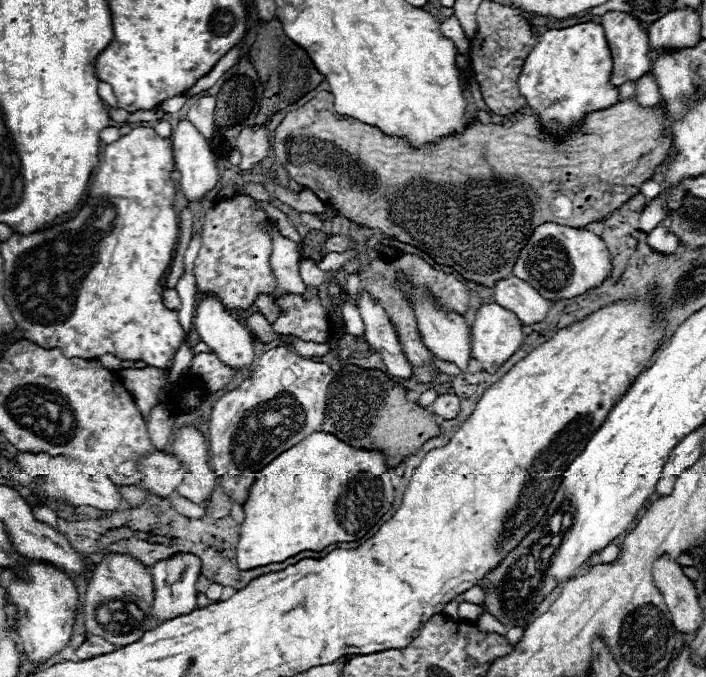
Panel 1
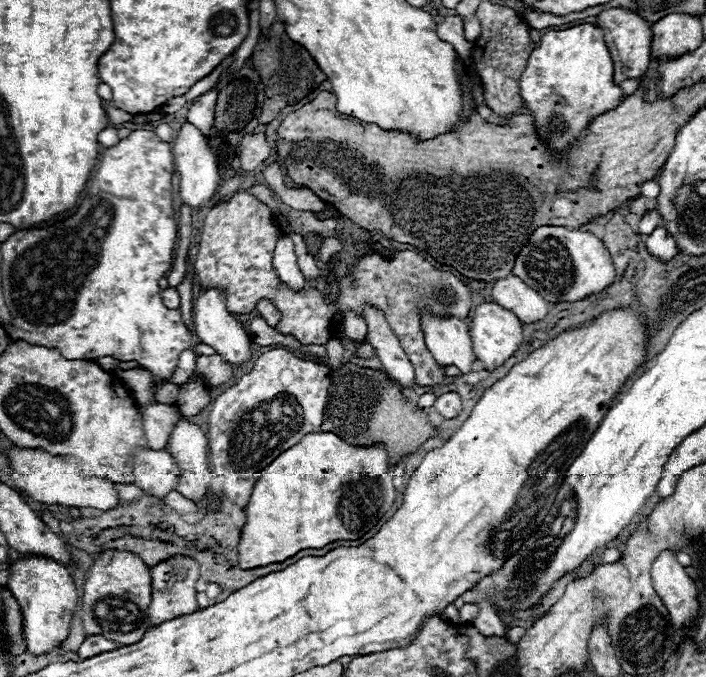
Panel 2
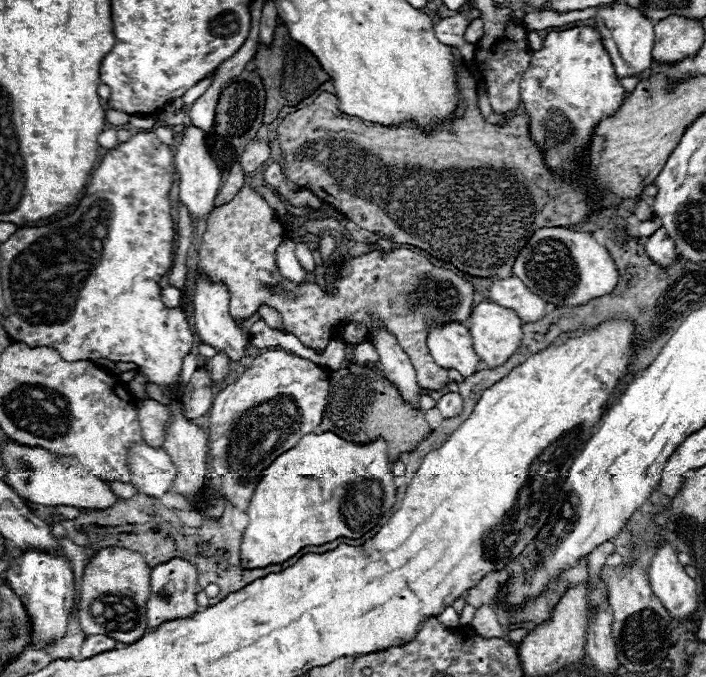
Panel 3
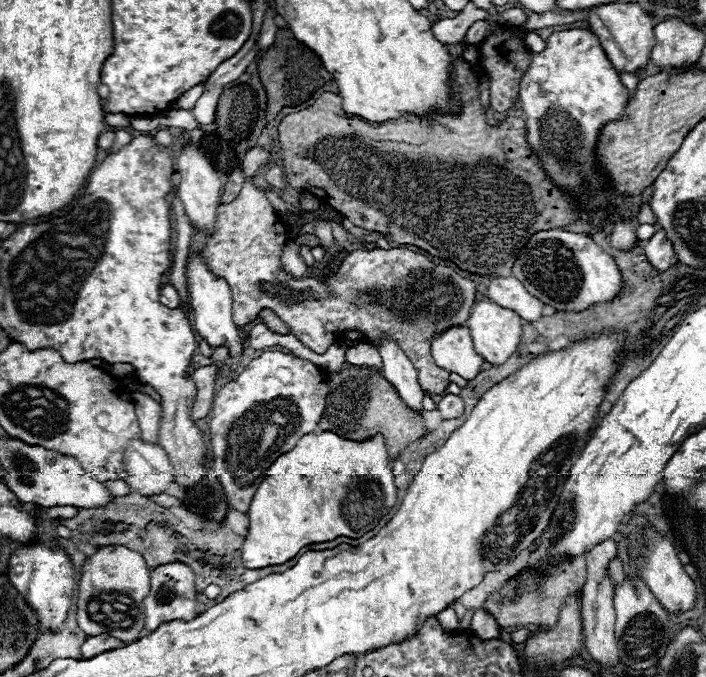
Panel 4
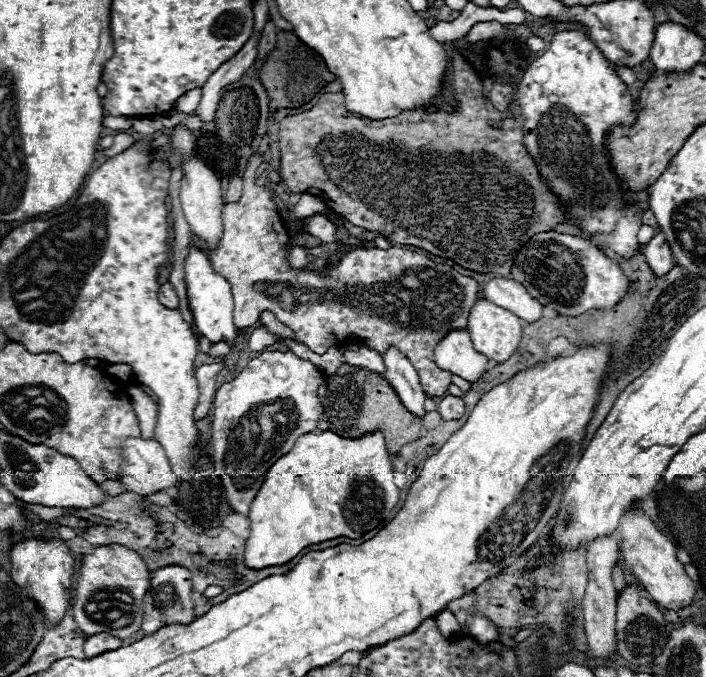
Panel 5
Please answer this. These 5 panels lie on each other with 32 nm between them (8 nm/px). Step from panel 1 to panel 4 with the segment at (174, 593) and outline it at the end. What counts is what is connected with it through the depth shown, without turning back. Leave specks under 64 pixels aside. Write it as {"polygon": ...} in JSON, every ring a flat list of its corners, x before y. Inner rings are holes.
{"polygon":[[180,562,164,564,152,570,152,586,150,594,144,598,144,632,140,636,154,632,160,624,172,620,192,620,196,616,196,588,194,588,194,572]]}

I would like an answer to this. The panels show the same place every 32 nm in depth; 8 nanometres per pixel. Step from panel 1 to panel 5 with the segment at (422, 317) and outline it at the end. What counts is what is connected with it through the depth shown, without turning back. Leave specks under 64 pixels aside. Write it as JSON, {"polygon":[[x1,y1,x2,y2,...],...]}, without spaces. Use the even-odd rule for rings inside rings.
{"polygon":[[466,330,450,332,436,346,436,364,468,382,478,380,488,370,488,358,474,350]]}

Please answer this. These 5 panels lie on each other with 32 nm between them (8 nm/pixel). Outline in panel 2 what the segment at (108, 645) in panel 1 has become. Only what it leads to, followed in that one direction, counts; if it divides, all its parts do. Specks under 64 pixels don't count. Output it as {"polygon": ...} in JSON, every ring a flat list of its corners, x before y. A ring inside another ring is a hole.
{"polygon":[[96,634,96,636,88,636,88,638,82,642,82,646,80,646,80,650,78,650,78,656,84,660,84,658,88,658,88,656,98,656,100,652,110,652,110,650,116,650,116,648,118,648,116,642,104,638,104,636,100,636,100,634]]}

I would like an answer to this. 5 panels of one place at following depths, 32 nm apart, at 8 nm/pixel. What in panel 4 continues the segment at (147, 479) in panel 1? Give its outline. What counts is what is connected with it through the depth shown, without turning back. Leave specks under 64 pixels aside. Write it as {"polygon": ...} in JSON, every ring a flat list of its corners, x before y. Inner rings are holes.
{"polygon":[[130,440,124,450,124,482,142,496,162,494,174,484,172,464,160,444]]}

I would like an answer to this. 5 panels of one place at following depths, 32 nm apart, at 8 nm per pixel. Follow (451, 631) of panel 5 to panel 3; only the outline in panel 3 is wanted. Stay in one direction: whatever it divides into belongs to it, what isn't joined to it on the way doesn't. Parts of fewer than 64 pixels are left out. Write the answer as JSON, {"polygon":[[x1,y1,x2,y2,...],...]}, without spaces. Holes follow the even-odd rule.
{"polygon":[[448,606,444,612,440,612,438,616,436,616,446,628,458,628,460,624,458,624,458,614,456,614,456,610,452,608,452,606]]}

